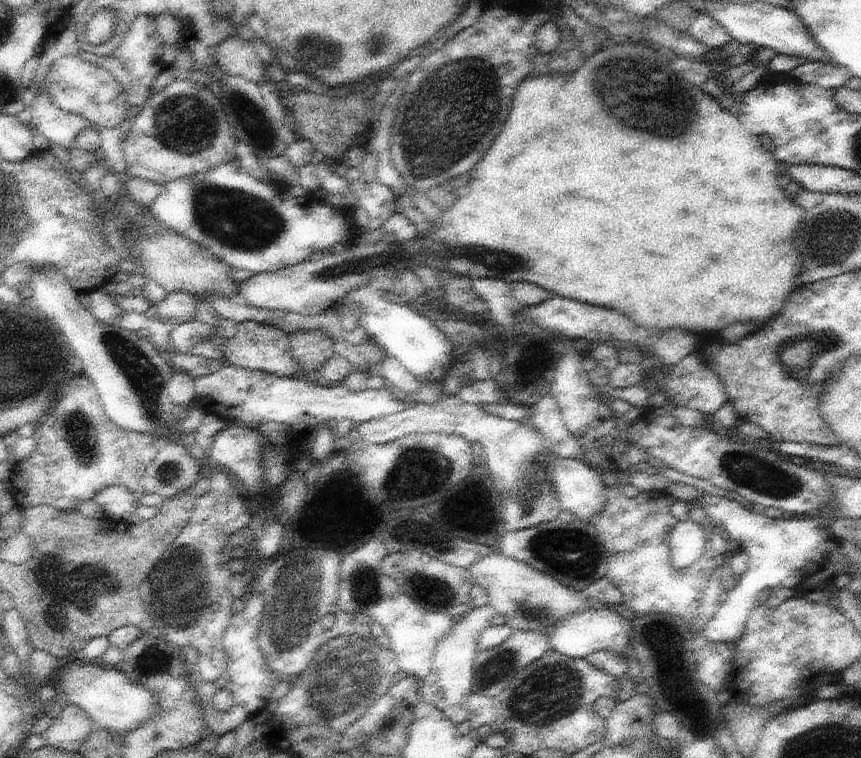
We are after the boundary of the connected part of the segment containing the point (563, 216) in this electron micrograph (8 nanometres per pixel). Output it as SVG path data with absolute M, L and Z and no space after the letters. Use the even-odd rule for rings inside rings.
M638 42L638 44L616 44L616 46L612 46L612 48L608 46L608 48L604 48L604 50L598 50L594 56L590 55L584 58L584 62L582 62L580 68L576 68L576 70L572 70L572 72L550 72L550 74L542 74L542 76L528 76L516 91L514 104L512 104L512 112L510 112L510 116L508 116L508 120L506 120L506 124L504 124L504 128L502 128L500 136L496 138L496 142L492 144L492 148L486 152L486 156L484 156L484 158L476 164L476 168L473 168L472 170L471 174L474 174L474 176L472 176L472 180L470 180L470 186L467 185L466 188L466 190L470 190L470 192L466 194L465 191L462 195L464 198L459 196L456 199L456 202L454 202L448 210L442 211L442 216L439 217L437 222L432 224L432 228L429 230L427 235L419 236L421 234L417 234L414 238L404 240L404 242L398 244L396 242L384 242L381 237L378 237L373 233L360 231L359 235L355 236L355 240L352 241L351 244L348 244L342 252L329 253L318 260L309 259L308 261L283 268L276 272L259 272L254 274L254 276L250 276L248 280L239 282L240 300L241 298L244 298L244 300L246 300L244 304L248 306L256 306L258 311L262 309L272 311L284 310L286 312L296 312L298 314L313 317L318 316L320 313L324 314L327 309L332 308L339 302L339 300L342 300L342 296L344 296L348 290L352 292L354 288L360 288L362 284L368 284L368 282L382 282L382 280L387 277L396 278L399 273L403 272L403 270L411 270L414 266L433 266L435 269L439 266L442 269L446 268L446 270L453 270L458 276L465 276L471 281L478 280L478 278L498 278L511 283L514 283L515 281L534 283L546 290L549 290L552 294L562 296L564 298L580 300L580 302L584 302L586 304L594 304L594 306L602 306L602 308L609 308L610 310L616 310L616 312L622 312L622 314L625 314L628 318L634 320L638 326L650 328L650 330L665 331L678 327L685 331L693 332L698 336L702 334L718 333L720 330L724 330L727 326L736 324L736 322L754 322L754 324L756 324L756 328L759 329L761 326L764 326L764 324L768 324L768 320L772 320L772 316L778 316L778 314L782 312L784 304L787 303L788 298L796 292L797 286L794 284L794 278L796 278L798 274L802 274L802 256L800 256L800 252L798 252L798 248L796 248L796 244L794 244L794 236L796 236L796 232L800 230L800 224L802 224L802 220L804 220L804 210L802 210L798 204L794 204L794 202L786 196L784 188L780 186L780 182L778 182L778 178L780 178L778 164L776 164L776 160L774 160L772 152L768 152L768 150L764 150L764 148L762 148L761 137L748 132L748 130L744 128L744 125L740 124L740 120L738 120L739 116L731 112L728 107L726 109L724 104L721 104L721 100L710 96L707 92L704 92L701 87L690 84L684 76L680 78L680 74L676 74L676 72L674 72L672 68L668 68L668 66L670 66L670 64L668 64L668 60L664 60L656 50L648 48L644 42Z

